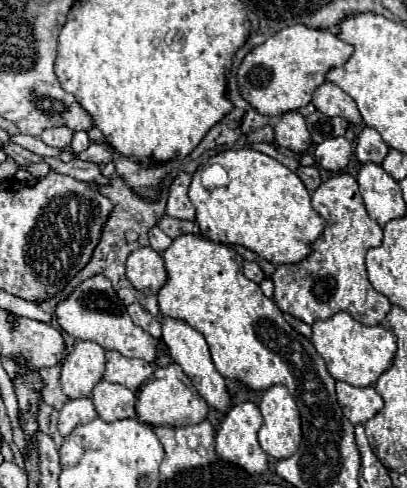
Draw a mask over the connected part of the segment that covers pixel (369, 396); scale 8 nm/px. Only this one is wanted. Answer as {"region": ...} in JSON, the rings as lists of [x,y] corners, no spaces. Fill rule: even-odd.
{"region":[[[338,381],[336,395],[338,395],[338,405],[354,425],[372,419],[384,405],[382,397],[374,387],[354,387],[350,383]]]}

